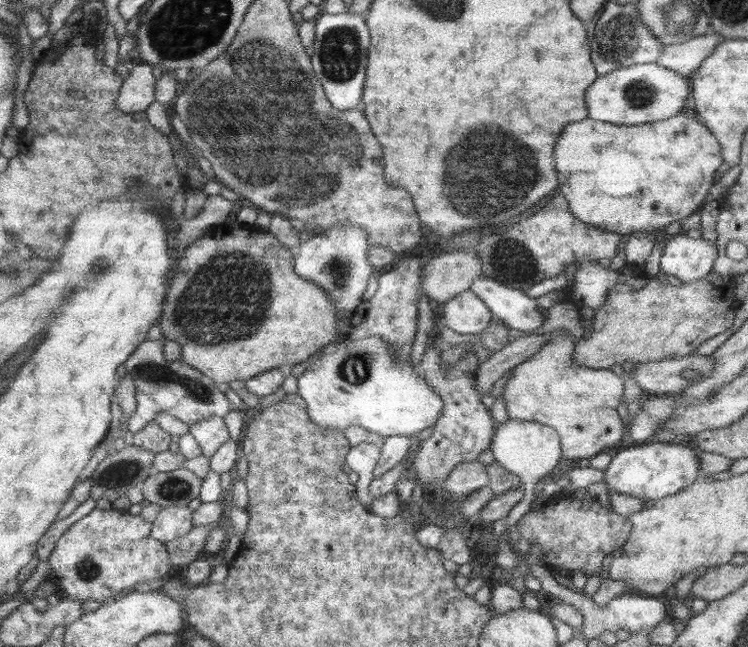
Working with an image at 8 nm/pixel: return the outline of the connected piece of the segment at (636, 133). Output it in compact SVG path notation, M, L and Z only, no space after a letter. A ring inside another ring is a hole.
M680 112L666 120L634 126L616 126L591 118L572 122L564 128L554 146L554 162L560 180L557 190L564 195L574 218L622 235L632 232L654 234L658 228L665 228L700 209L723 159L719 142L708 128Z

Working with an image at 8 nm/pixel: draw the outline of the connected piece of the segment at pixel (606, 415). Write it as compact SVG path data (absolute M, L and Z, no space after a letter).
M563 329L554 330L554 332L550 333L552 333L550 342L546 342L546 344L544 344L544 346L542 346L542 348L540 348L540 350L538 350L538 352L536 352L534 356L530 356L530 358L526 359L524 362L518 364L518 366L514 366L512 368L512 376L510 376L510 379L506 381L504 385L502 385L504 387L504 392L502 393L502 395L504 398L504 402L506 403L506 411L509 418L540 422L554 428L554 430L556 430L556 432L558 433L561 442L561 452L563 458L569 458L573 460L584 458L591 459L593 456L596 456L607 447L615 448L616 445L624 443L627 439L626 424L623 418L618 415L618 411L616 409L622 403L623 382L625 378L619 377L611 369L592 369L572 364L572 353L574 353L575 341L571 338L569 332Z

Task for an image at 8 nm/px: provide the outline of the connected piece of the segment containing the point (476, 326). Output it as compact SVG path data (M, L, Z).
M466 290L444 303L444 324L458 334L481 333L493 315L471 290Z

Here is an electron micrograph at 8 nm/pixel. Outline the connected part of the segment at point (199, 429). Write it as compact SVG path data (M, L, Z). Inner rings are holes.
M208 416L206 420L196 422L193 427L189 428L189 433L202 448L202 455L209 458L226 440L231 439L224 419L218 416Z

